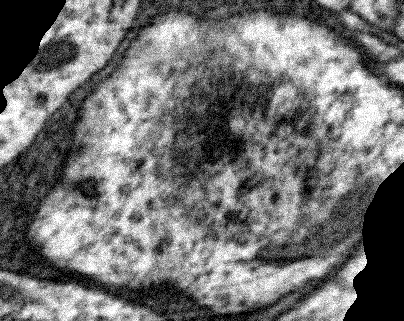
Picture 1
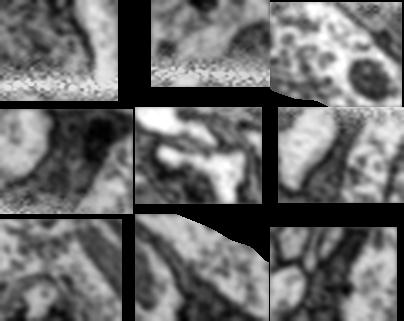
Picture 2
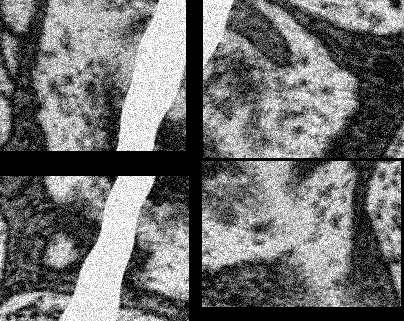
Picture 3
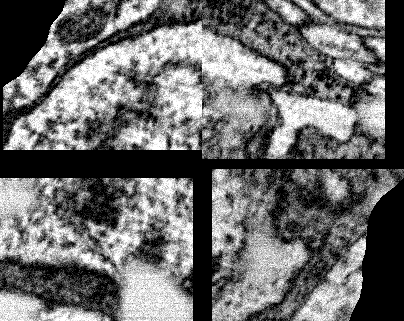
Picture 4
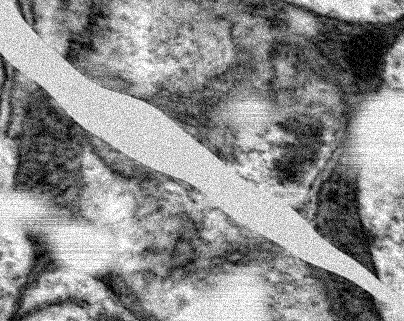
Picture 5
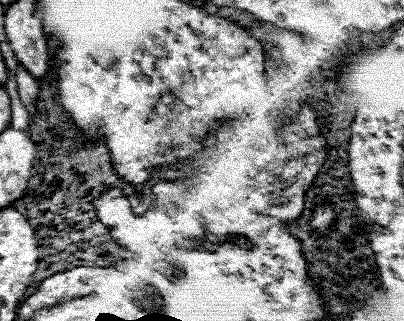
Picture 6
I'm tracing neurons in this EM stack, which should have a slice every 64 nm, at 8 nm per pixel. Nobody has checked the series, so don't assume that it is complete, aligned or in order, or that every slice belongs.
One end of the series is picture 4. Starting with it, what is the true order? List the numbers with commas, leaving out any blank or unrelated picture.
4, 5, 6, 2, 3, 1

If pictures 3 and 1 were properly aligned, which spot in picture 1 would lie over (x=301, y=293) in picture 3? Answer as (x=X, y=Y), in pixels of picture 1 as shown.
(x=54, y=182)

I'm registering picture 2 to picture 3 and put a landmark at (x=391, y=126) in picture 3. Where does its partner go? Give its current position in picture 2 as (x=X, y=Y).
(x=72, y=199)

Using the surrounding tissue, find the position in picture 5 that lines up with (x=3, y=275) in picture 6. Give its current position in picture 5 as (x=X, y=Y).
(x=4, y=269)

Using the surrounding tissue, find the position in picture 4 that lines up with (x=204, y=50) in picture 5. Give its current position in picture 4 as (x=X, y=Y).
(x=307, y=206)

